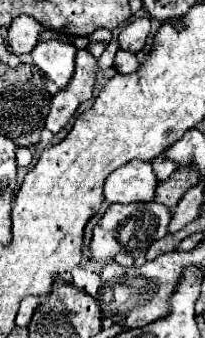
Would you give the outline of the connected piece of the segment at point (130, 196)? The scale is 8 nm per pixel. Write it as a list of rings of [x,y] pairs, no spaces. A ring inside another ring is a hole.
[[[133,159],[107,177],[103,195],[109,203],[127,205],[133,201],[151,201],[155,195],[155,187],[157,179],[151,163]]]

